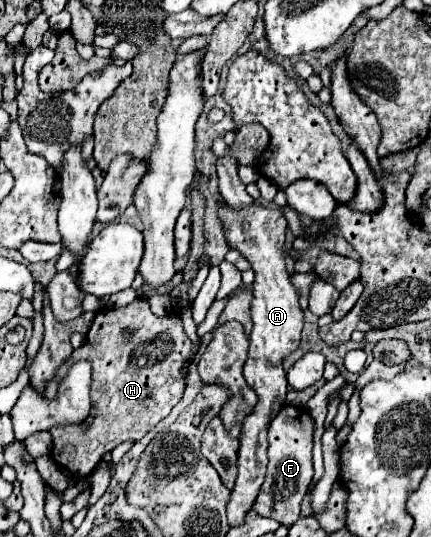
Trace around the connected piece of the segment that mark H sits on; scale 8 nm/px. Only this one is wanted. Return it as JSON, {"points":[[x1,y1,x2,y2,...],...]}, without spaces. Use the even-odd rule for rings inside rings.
{"points":[[136,298,132,304,122,306,122,308,104,308,96,314,90,330,88,330,88,340,84,346,72,352,68,362,58,370,56,376,48,382,44,396,53,399,58,394,58,386,66,377,70,366,80,360,88,360,92,366,92,384,90,384,90,404,94,410,94,420,92,424,64,424,58,428,50,428,52,434,52,458,60,464,66,466,74,476,88,476,96,464,104,458,106,452,114,450,118,444,132,440,138,442,142,440,162,418,170,414,170,410,178,404,184,392,184,378,180,376,180,368,186,362,186,358,192,354,194,344,190,338,184,334,182,320,176,314,158,318,150,312,150,304,144,298],[122,330,138,330,134,332,132,340,122,338]]}

